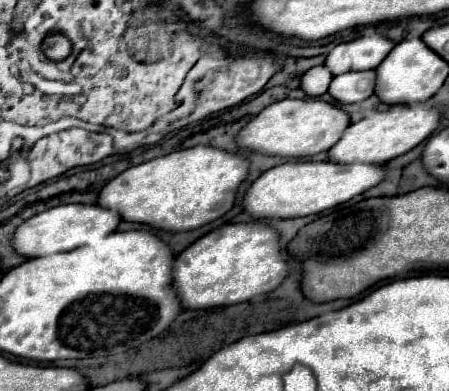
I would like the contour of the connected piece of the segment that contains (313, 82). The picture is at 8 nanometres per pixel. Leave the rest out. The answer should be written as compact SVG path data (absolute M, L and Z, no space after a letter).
M325 65L313 67L301 77L301 89L311 97L319 97L329 89L331 81L333 81L333 73Z

